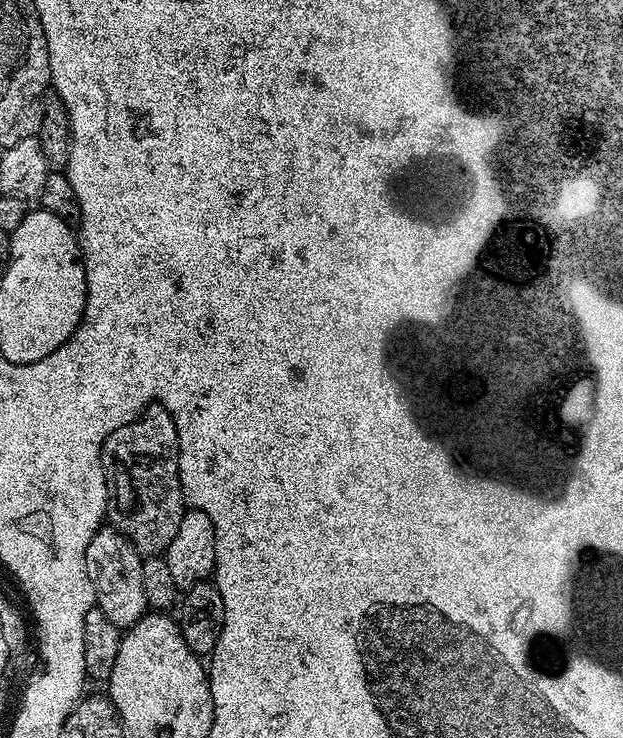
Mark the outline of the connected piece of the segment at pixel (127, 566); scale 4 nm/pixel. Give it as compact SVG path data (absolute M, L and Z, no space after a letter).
M100 527L94 534L94 538L90 538L90 546L86 546L86 574L92 579L92 585L94 586L94 594L96 595L95 607L100 608L102 614L106 614L106 618L110 618L110 622L114 622L114 626L121 630L132 628L134 622L138 622L146 615L140 608L143 565L144 560L140 553L136 551L136 547L114 527Z

